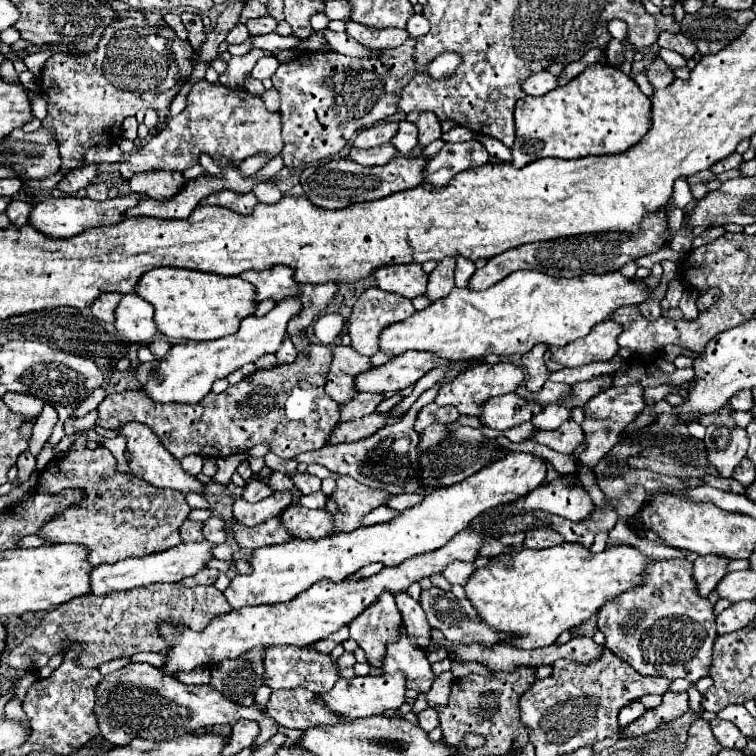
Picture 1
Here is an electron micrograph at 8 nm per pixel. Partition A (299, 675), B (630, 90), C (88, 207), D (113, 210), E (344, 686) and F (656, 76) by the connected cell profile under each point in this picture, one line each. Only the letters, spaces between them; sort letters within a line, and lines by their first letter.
A
B
C D
E
F

